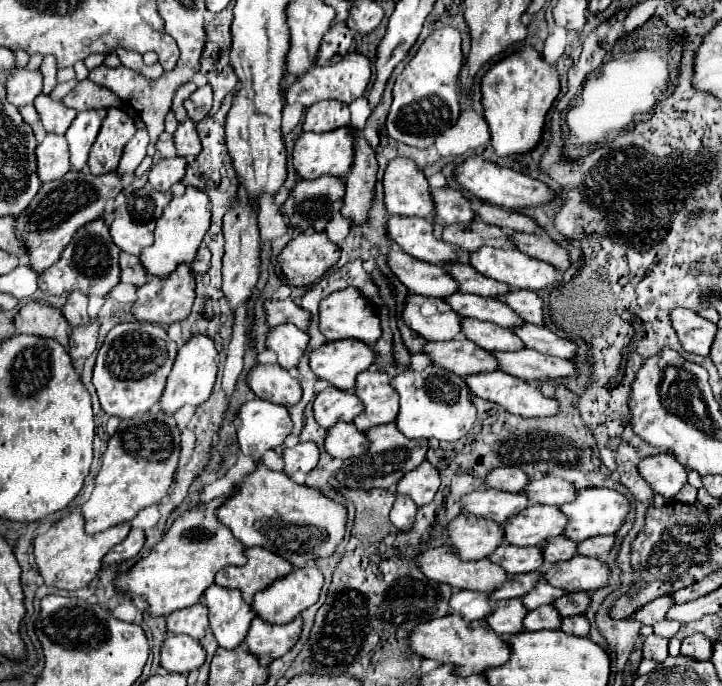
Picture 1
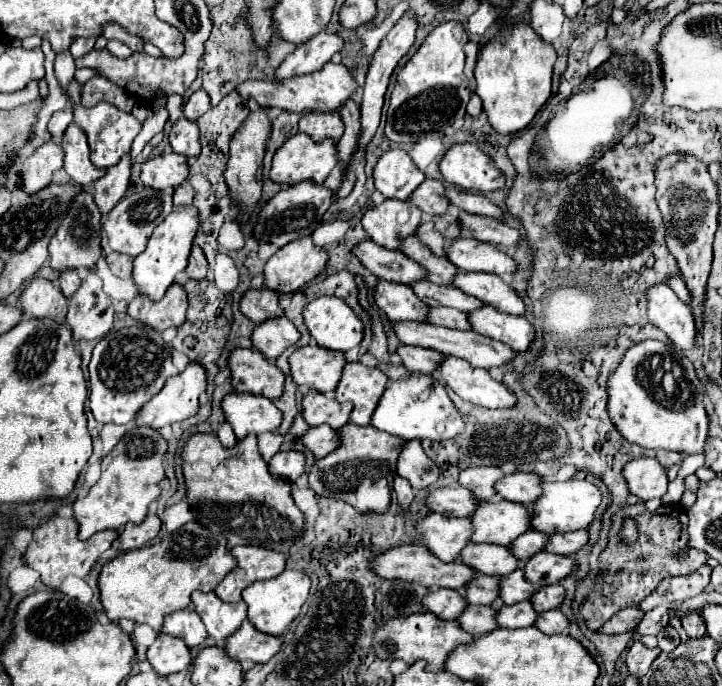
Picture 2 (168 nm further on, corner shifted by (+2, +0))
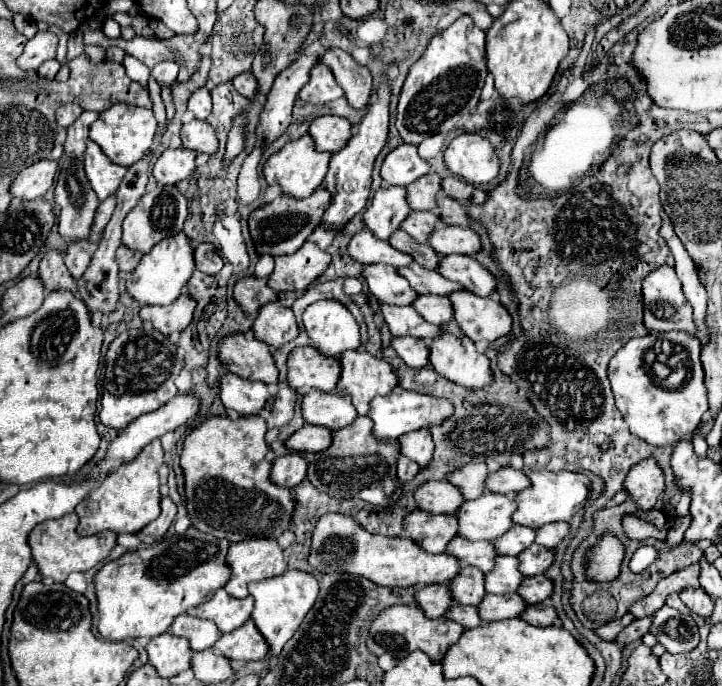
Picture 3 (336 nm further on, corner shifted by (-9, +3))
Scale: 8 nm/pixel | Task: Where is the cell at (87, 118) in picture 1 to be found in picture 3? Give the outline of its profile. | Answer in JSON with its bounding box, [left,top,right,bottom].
[85,141,127,201]

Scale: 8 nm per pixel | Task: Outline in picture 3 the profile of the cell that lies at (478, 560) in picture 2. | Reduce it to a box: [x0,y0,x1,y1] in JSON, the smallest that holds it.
[445,535,497,573]

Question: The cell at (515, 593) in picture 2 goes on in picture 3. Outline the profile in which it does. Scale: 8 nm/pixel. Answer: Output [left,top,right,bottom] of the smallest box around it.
[485,555,523,595]

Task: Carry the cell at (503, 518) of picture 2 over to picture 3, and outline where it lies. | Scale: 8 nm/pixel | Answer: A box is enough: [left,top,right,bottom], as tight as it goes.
[455,493,515,541]

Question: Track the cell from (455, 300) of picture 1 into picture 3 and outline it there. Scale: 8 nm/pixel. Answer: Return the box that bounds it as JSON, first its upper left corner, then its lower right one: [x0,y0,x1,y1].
[397,263,463,295]

